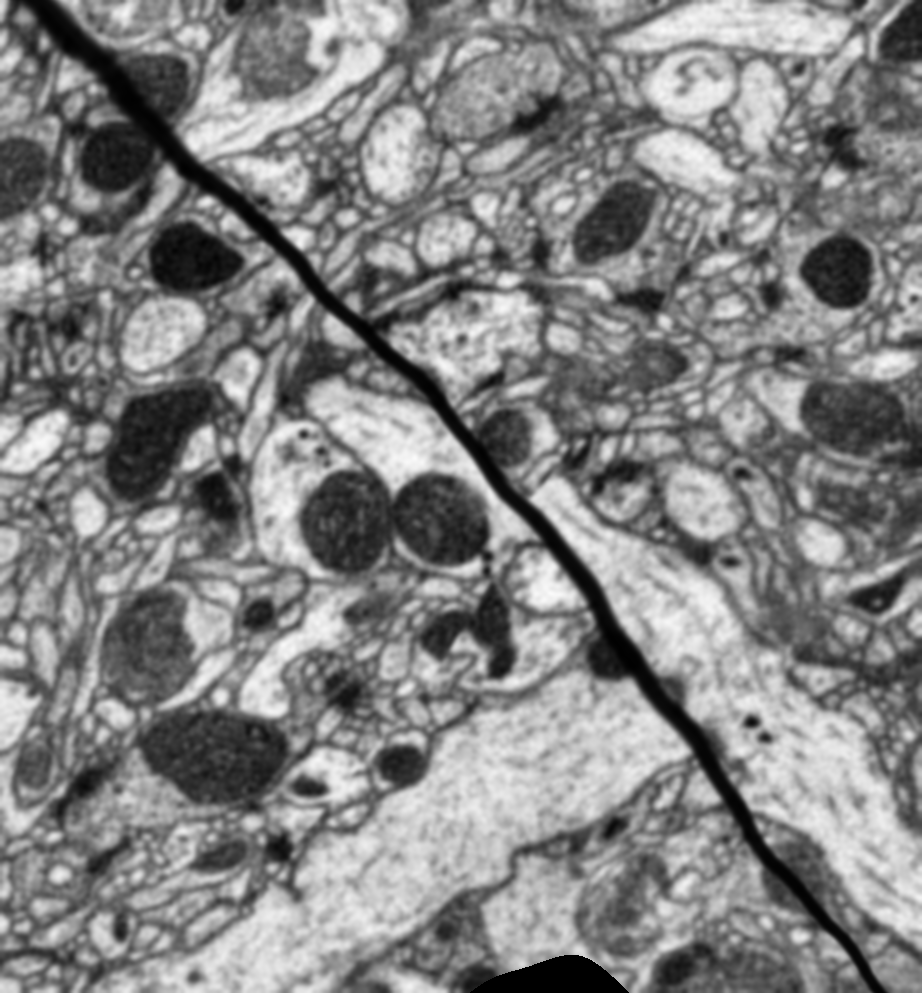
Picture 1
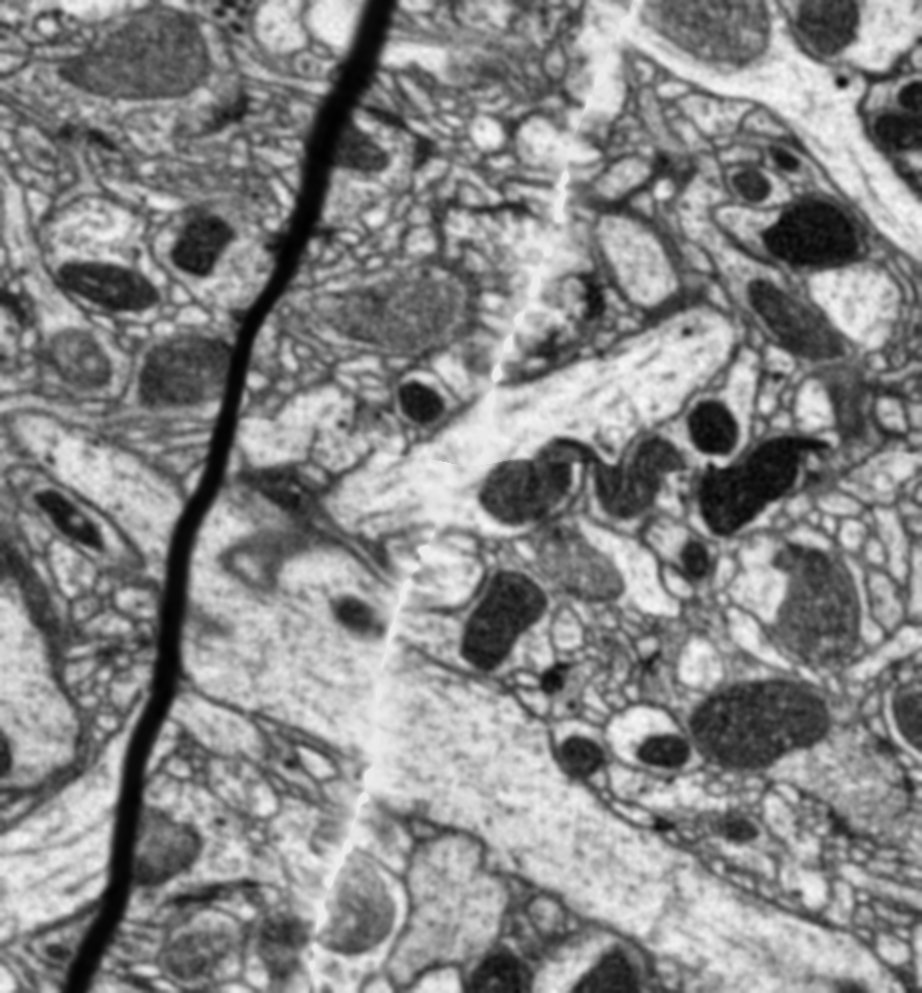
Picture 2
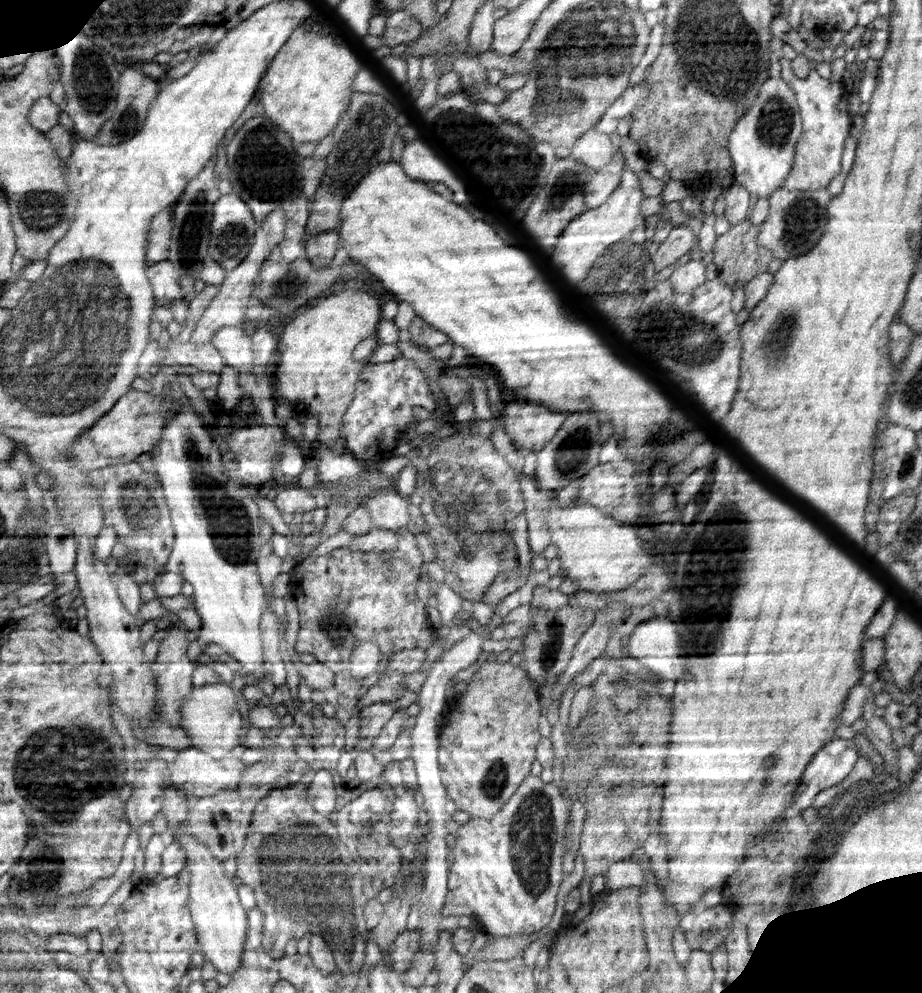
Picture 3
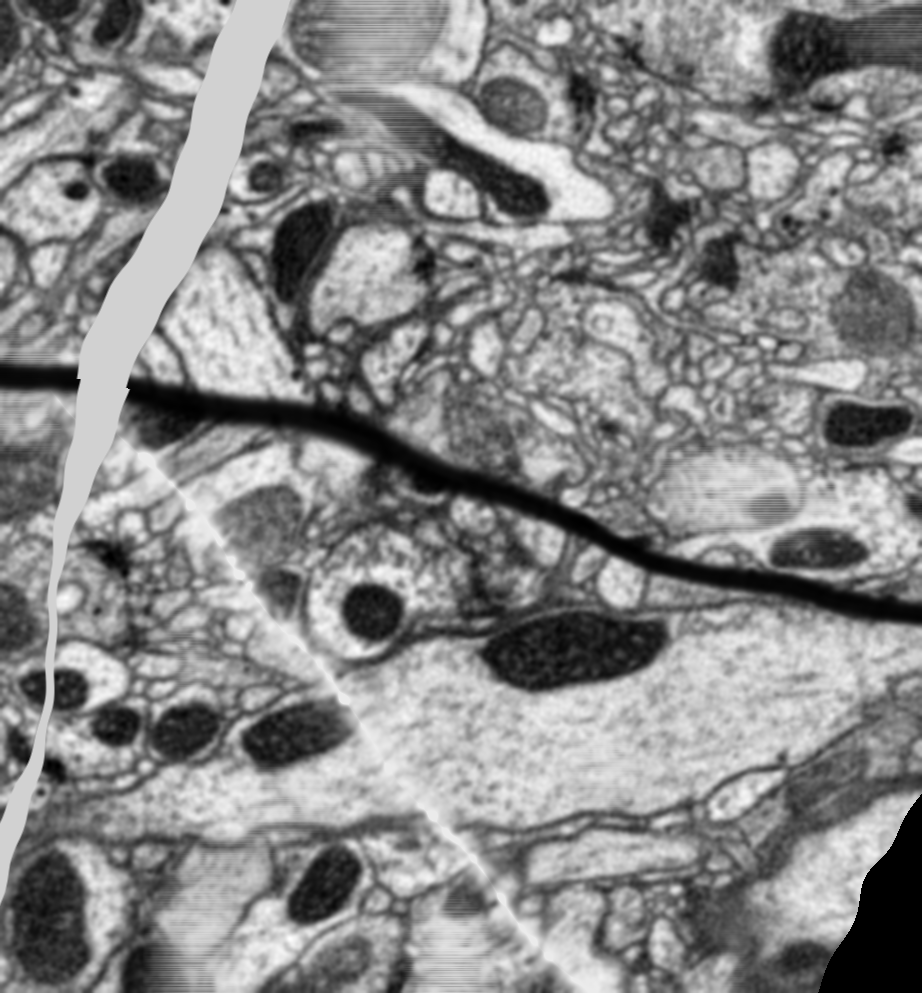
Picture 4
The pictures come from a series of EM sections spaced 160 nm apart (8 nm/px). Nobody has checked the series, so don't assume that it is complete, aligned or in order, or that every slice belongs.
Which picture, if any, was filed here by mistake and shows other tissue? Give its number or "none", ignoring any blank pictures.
none

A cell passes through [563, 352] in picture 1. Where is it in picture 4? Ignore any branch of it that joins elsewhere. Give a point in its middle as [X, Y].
[485, 348]

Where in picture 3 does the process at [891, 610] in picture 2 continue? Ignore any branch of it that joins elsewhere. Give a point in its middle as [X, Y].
[511, 31]

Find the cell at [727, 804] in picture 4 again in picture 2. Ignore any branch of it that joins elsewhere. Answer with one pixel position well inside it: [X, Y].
[74, 574]

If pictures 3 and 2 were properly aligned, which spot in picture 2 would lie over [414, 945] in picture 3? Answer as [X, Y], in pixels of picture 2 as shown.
[46, 140]

